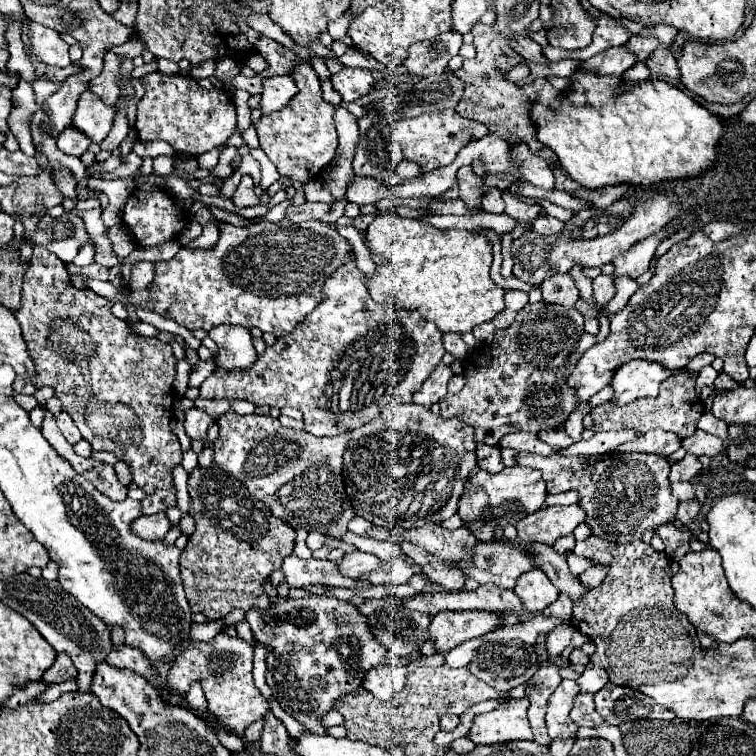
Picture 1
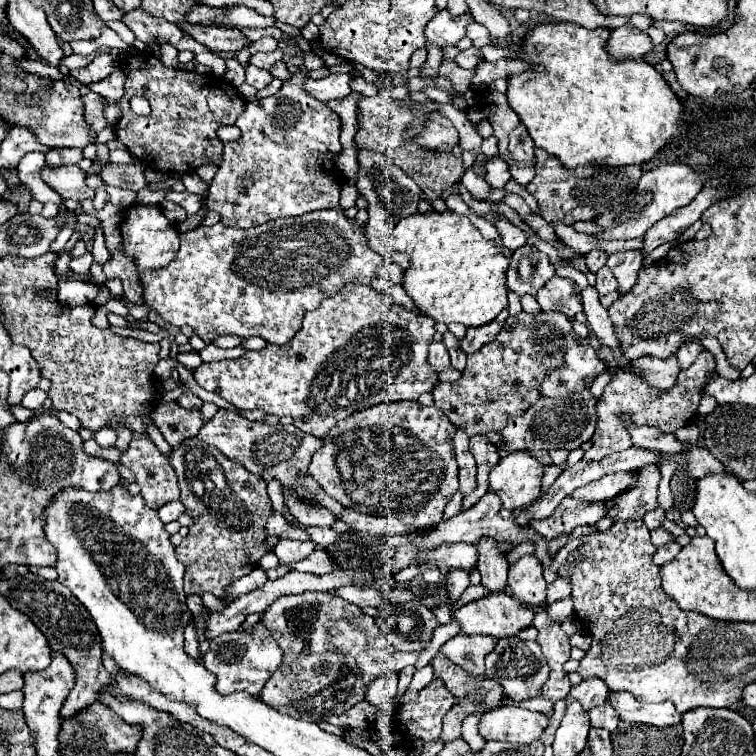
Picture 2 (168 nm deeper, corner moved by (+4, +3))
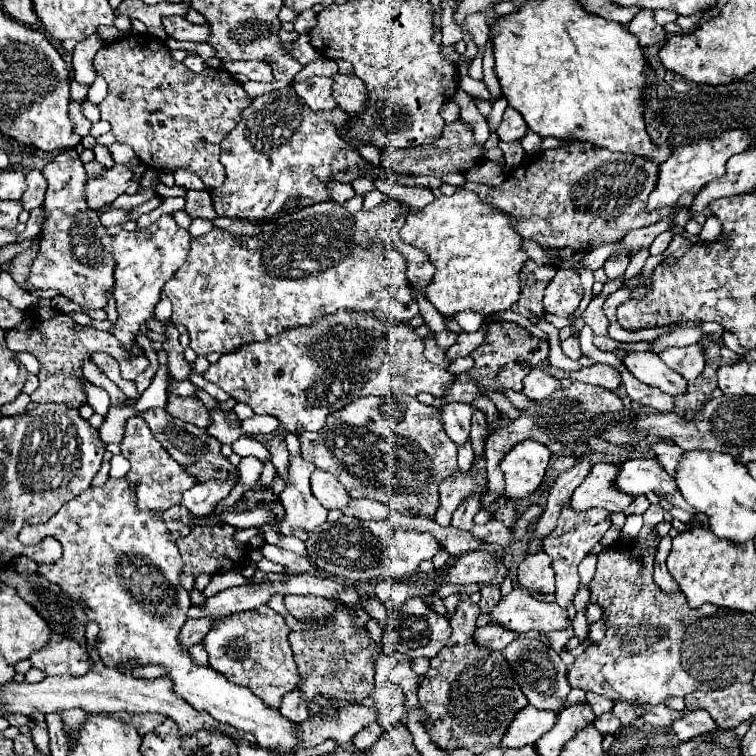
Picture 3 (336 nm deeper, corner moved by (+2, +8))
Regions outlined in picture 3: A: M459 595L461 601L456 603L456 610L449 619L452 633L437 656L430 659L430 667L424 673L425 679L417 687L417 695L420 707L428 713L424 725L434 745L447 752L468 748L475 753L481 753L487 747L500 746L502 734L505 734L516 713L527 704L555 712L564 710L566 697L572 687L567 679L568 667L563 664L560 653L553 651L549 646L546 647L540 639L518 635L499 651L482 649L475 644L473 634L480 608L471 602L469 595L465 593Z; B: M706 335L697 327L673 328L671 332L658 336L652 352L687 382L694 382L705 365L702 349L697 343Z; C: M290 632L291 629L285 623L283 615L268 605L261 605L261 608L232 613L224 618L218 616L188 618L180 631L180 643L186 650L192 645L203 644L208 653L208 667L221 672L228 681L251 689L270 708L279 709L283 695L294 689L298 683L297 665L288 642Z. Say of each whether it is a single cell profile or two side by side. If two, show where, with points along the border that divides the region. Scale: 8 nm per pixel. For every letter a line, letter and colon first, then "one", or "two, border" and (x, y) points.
A: two, border (501, 650), (501, 656), (512, 671), (512, 676), (528, 703)
B: two, border (696, 344), (664, 347), (658, 354)
C: two, border (220, 618), (206, 633), (201, 641), (202, 643)

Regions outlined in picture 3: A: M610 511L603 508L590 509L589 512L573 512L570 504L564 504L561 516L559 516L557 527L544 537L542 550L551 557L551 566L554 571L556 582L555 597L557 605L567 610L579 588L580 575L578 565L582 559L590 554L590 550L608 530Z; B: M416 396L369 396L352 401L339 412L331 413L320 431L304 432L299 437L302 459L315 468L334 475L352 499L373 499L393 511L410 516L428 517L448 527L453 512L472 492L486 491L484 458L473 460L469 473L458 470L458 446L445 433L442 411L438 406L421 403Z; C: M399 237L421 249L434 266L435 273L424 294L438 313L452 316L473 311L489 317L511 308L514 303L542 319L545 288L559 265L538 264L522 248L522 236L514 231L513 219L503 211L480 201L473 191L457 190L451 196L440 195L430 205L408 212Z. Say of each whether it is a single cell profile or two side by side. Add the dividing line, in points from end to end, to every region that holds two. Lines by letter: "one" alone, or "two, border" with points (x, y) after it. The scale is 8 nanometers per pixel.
A: one
B: two, border (457, 470), (450, 476), (447, 476), (439, 485), (439, 499), (434, 518)
C: two, border (529, 259), (518, 271), (518, 301)

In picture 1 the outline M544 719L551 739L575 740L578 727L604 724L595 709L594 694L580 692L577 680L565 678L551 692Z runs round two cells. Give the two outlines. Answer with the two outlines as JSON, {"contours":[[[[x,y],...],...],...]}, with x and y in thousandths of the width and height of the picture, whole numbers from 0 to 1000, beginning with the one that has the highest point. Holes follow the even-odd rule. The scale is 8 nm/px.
{"contours":[[[[747,897],[729,915],[720,948],[726,976],[761,979],[765,959],[755,954],[754,940],[763,917],[767,917],[763,899]]],[[[763,917],[754,940],[754,951],[765,962],[790,962],[799,958],[798,948],[787,938],[786,918]]]]}

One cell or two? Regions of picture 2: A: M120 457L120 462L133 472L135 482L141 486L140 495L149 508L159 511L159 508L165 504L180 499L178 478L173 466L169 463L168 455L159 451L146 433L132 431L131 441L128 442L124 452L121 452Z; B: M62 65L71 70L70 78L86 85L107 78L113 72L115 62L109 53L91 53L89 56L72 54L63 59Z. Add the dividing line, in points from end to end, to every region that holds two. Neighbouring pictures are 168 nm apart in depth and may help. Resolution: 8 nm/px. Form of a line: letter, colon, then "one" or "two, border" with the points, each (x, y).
A: one
B: two, border (96, 55), (87, 65), (70, 69)

